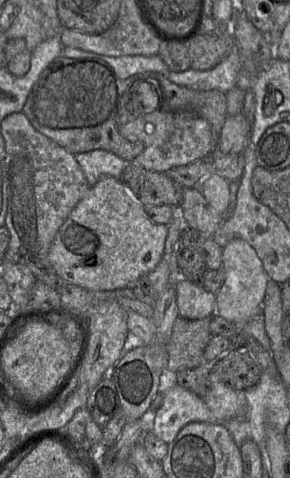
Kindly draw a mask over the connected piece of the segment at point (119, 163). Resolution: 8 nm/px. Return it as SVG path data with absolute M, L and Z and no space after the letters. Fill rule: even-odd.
M95 149L74 155L90 186L95 185L105 176L120 179L127 163L123 158L105 149Z

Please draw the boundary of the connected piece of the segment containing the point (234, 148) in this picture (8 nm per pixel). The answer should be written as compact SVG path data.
M244 114L227 115L218 139L218 149L227 154L242 153L248 144L251 124Z

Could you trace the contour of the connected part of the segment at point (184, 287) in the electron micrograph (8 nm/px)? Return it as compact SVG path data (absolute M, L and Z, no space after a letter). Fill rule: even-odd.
M180 277L175 280L174 287L180 317L198 320L215 314L215 294L199 283Z

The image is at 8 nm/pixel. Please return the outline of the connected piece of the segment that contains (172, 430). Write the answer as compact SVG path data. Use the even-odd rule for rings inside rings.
M167 367L161 375L158 391L163 392L163 402L153 416L153 433L169 444L178 432L190 422L216 423L214 416L199 395L179 386L173 381L175 373L169 373Z

